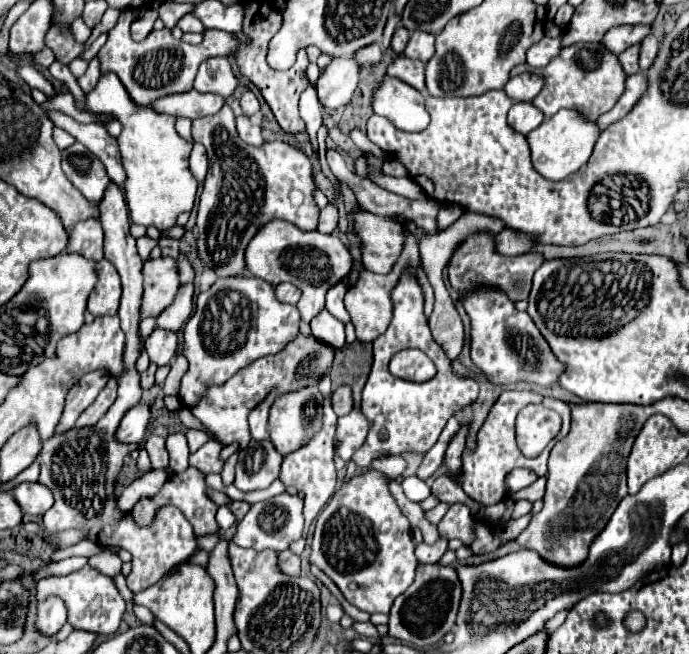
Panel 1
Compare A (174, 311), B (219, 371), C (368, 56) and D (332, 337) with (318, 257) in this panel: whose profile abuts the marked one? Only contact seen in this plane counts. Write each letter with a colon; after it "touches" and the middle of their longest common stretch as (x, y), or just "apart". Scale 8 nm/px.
A: apart
B: touches (262, 279)
C: apart
D: touches (317, 315)

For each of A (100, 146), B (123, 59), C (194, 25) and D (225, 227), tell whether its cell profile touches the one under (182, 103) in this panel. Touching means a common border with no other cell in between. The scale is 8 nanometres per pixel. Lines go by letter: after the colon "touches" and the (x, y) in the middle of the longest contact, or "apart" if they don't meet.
A: apart
B: touches (172, 94)
C: apart
D: touches (210, 114)

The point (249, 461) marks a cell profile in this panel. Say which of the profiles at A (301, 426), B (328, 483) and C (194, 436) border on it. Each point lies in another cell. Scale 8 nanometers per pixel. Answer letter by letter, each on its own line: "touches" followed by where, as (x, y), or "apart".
A: touches (275, 447)
B: touches (280, 466)
C: apart

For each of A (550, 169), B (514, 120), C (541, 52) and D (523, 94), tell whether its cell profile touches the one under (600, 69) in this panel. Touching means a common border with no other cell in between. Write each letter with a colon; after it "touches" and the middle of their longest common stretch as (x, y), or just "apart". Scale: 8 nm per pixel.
A: touches (574, 111)
B: touches (538, 109)
C: touches (546, 64)
D: touches (542, 85)

